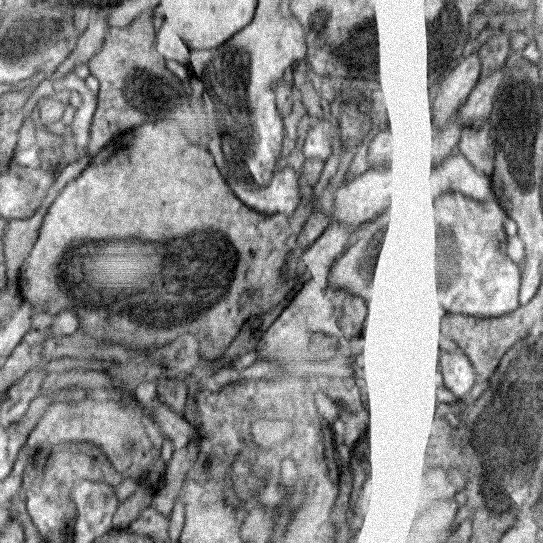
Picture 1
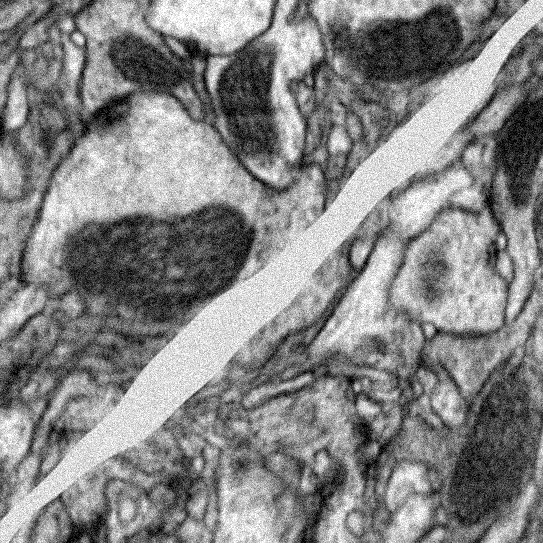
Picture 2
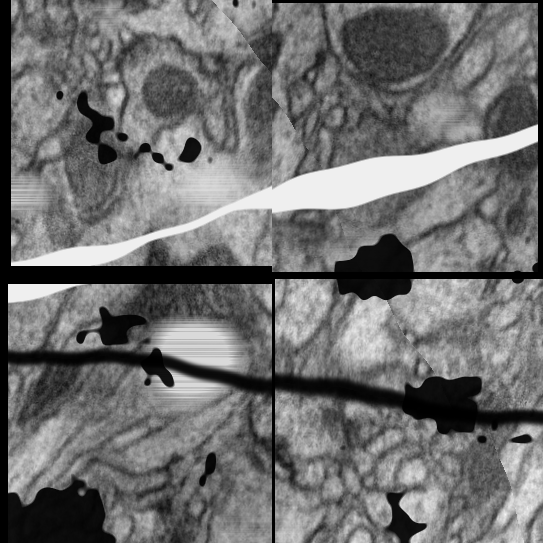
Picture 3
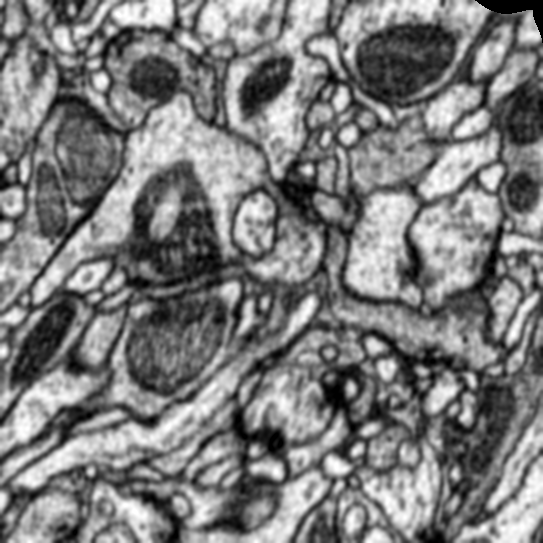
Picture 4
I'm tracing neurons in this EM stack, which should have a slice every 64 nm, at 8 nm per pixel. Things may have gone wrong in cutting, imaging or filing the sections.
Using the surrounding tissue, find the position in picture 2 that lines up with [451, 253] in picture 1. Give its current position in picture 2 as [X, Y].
[445, 268]

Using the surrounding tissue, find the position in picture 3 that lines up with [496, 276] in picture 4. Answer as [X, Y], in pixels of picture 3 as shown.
[490, 302]

